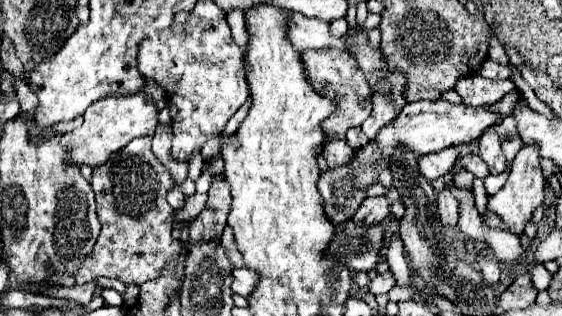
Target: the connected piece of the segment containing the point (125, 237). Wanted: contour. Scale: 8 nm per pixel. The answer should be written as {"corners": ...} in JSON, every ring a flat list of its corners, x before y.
{"corners":[[150,136,132,140,120,154,112,154,104,166,96,166,92,170,90,186,96,194,96,212,102,232,92,254,76,270,76,284,108,276,122,280,126,286,140,286,146,280,158,278,168,262,176,262,182,244,172,238,174,208,166,202,166,192,174,186,174,178,152,154]]}

